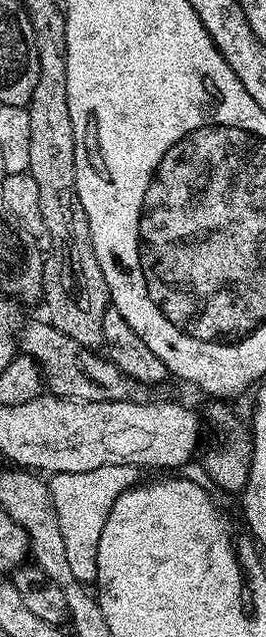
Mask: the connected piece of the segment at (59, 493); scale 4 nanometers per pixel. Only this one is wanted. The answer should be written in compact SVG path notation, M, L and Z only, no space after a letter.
M100 465L100 469L88 469L84 473L51 474L48 479L50 496L56 509L56 517L60 521L60 534L64 536L64 550L68 553L68 565L72 569L72 577L76 577L84 585L90 585L98 578L96 553L100 549L100 532L104 529L104 521L108 521L108 513L112 513L112 505L120 493L139 482L139 468L132 465Z

